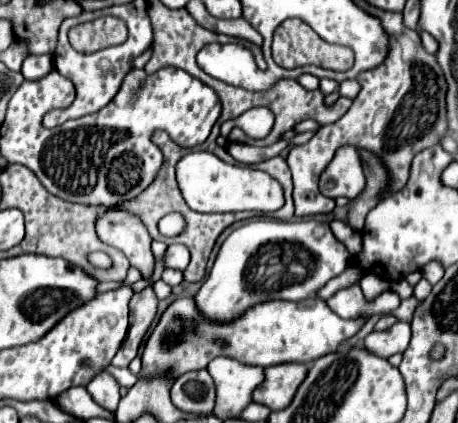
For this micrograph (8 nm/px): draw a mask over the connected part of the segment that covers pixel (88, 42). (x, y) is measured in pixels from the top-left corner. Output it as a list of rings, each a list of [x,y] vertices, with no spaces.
[[[101,16],[93,22],[79,24],[71,30],[71,44],[75,50],[91,54],[101,48],[109,48],[113,44],[121,44],[125,40],[125,24],[113,16]]]

